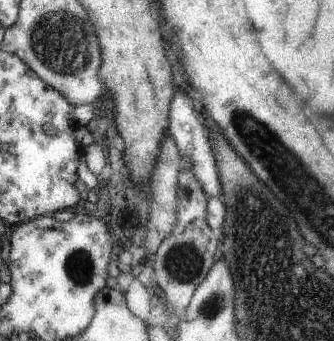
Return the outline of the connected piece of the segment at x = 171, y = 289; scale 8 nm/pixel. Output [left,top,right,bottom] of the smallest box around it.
[153,168,221,315]

